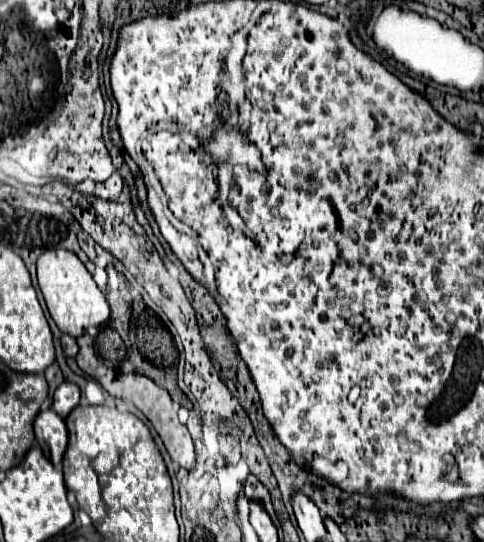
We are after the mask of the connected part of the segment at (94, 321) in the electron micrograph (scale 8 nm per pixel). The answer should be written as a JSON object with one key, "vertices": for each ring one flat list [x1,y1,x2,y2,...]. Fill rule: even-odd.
{"vertices":[[48,250,38,258,38,286,52,320,60,332,72,338,86,334,90,326,100,326,110,318,110,306,105,294,98,290,92,274,70,250]]}

